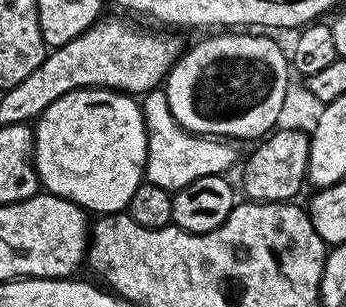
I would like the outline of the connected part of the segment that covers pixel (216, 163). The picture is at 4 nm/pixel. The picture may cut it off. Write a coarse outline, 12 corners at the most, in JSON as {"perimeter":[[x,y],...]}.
{"perimeter":[[163,88],[143,94],[144,175],[175,191],[227,174],[237,146],[181,127]]}

